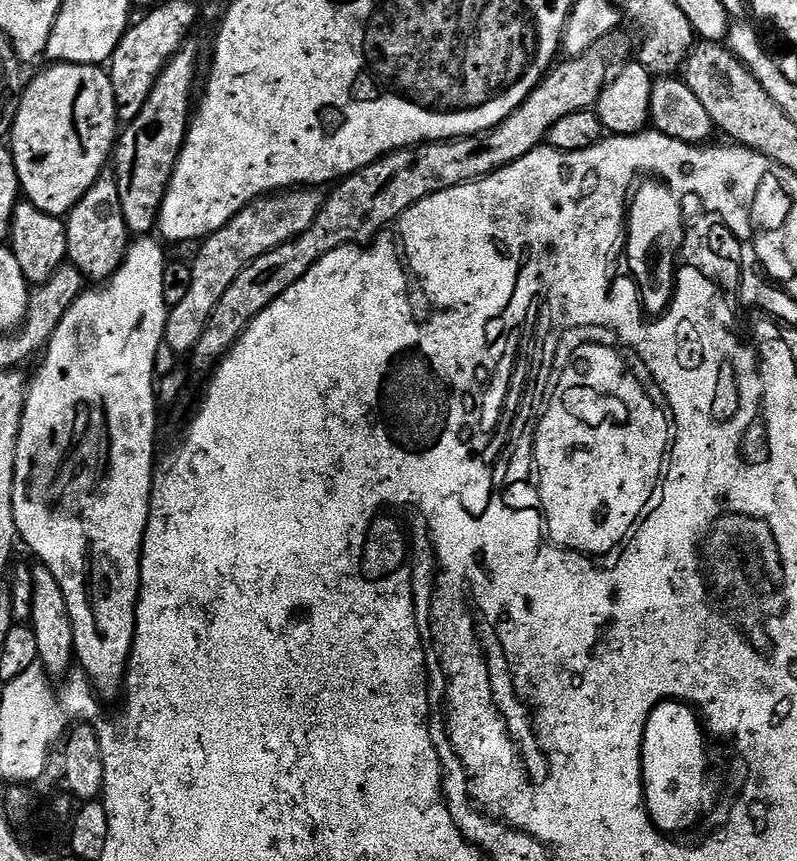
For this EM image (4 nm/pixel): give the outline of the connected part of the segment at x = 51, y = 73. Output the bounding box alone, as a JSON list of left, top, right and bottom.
[10,64,117,217]

